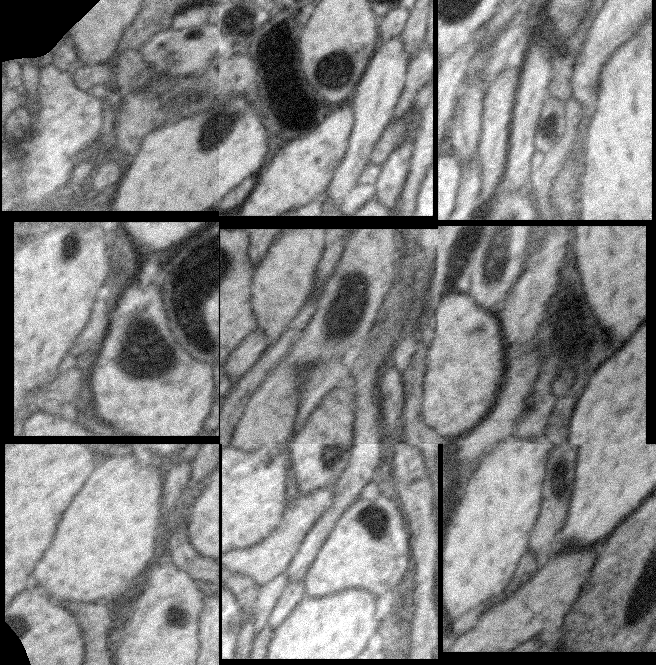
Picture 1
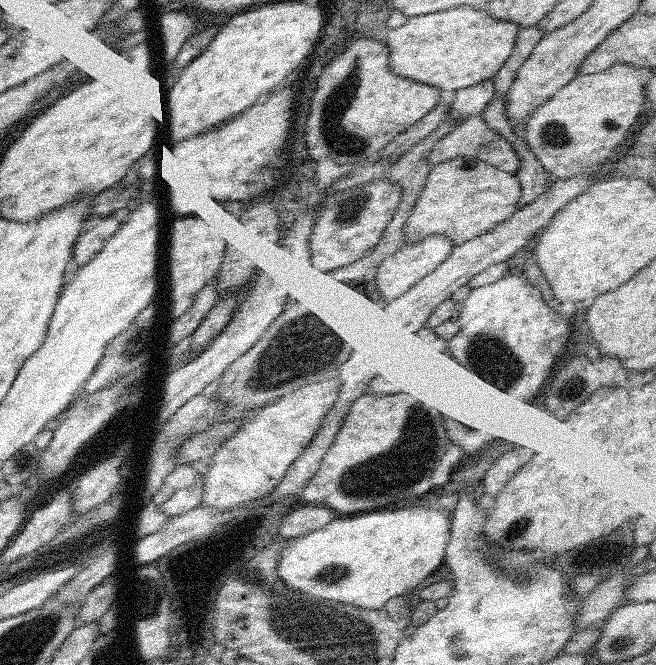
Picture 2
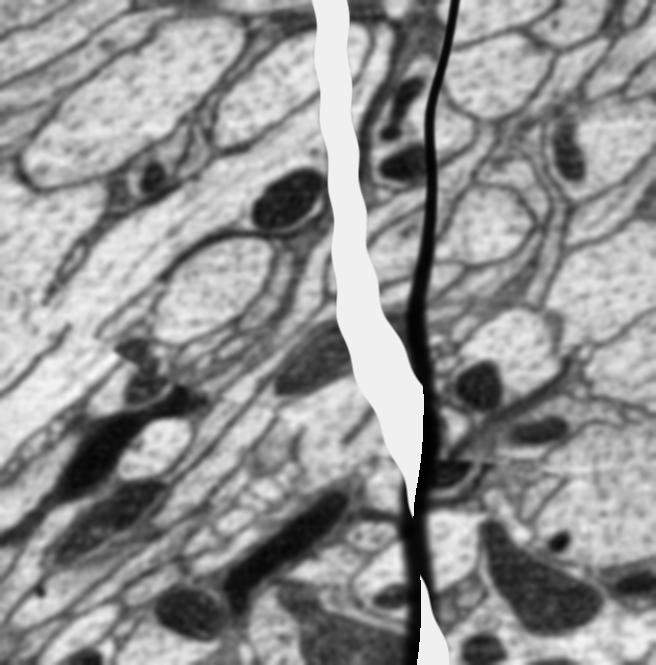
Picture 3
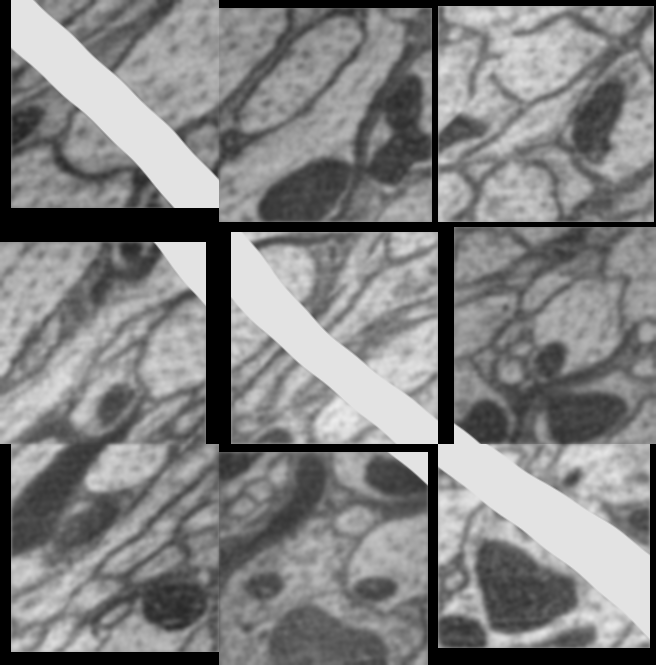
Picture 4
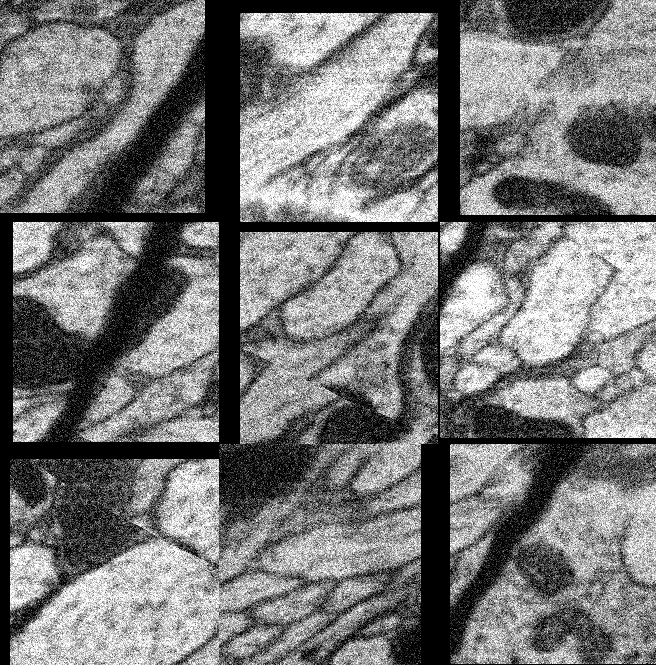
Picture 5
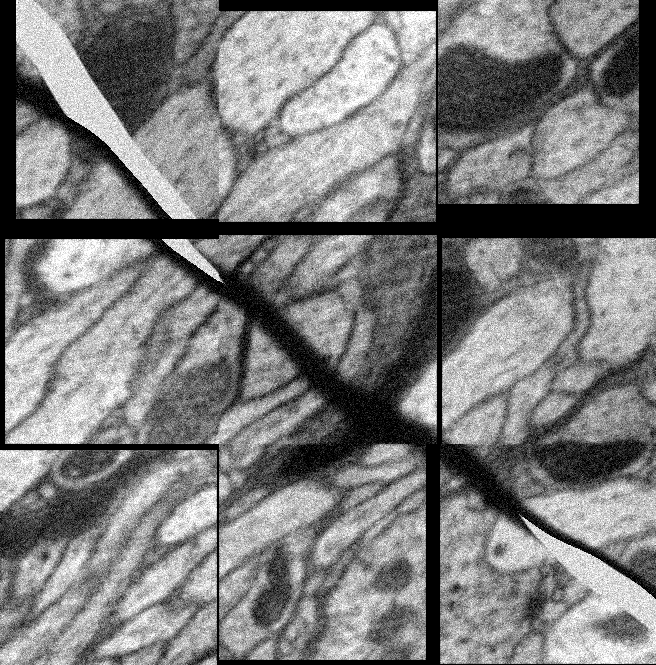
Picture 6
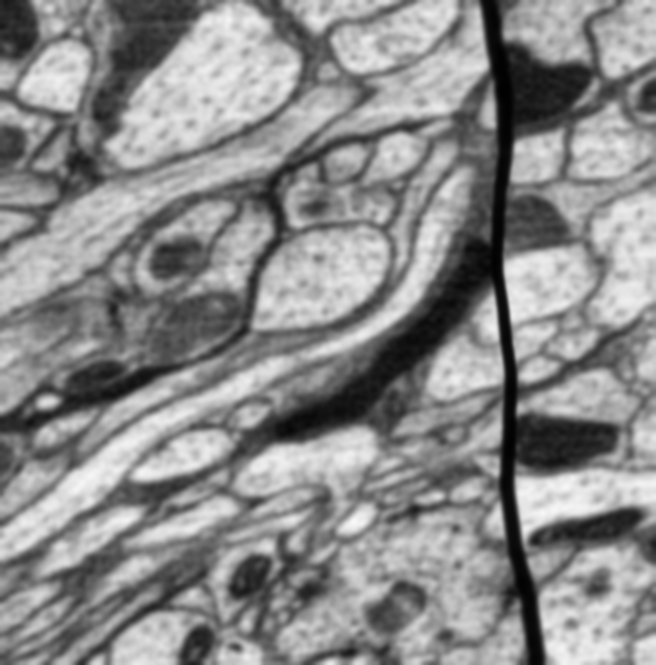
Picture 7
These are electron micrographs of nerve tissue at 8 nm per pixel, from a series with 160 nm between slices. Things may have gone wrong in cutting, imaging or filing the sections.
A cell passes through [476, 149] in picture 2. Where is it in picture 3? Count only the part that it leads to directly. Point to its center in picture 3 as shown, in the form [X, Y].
[507, 167]

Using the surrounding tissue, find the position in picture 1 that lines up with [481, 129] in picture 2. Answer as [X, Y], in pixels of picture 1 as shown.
[247, 593]

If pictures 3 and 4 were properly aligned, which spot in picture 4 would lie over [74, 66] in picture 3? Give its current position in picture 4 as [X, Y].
[108, 50]

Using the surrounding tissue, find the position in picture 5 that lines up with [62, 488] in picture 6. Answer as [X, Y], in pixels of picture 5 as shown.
[282, 215]

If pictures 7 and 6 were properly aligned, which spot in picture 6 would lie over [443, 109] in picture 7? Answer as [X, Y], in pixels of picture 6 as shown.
[404, 142]

